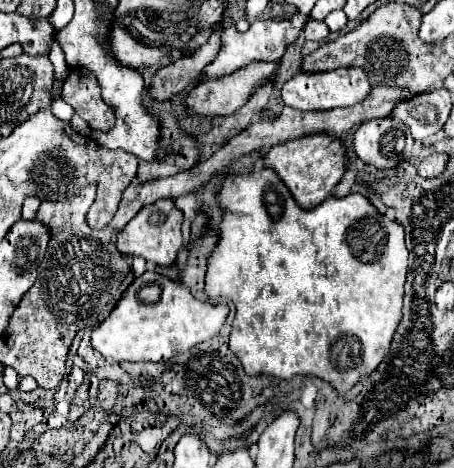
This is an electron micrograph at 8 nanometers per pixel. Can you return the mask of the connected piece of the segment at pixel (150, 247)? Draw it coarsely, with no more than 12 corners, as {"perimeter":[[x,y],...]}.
{"perimeter":[[171,199],[145,205],[117,235],[123,255],[173,265],[183,213]]}

